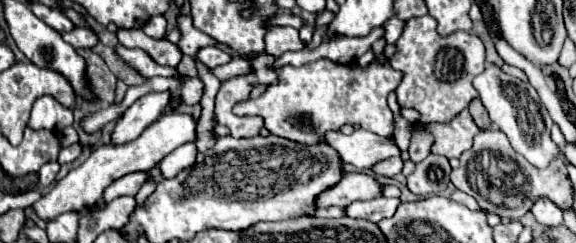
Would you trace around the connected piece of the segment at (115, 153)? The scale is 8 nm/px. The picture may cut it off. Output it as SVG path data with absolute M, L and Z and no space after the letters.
M164 112L156 122L152 122L136 140L120 144L120 146L100 146L96 148L88 160L84 164L80 164L78 168L70 170L60 182L54 184L54 188L42 196L36 204L34 210L36 214L48 222L48 220L56 220L62 212L70 212L70 210L82 210L84 206L92 206L98 200L102 200L104 190L118 180L124 174L130 172L138 172L144 170L148 172L156 162L160 162L166 154L170 154L174 148L186 144L186 142L194 142L196 134L194 134L196 122L194 118L190 118L188 114L172 114L172 112Z

